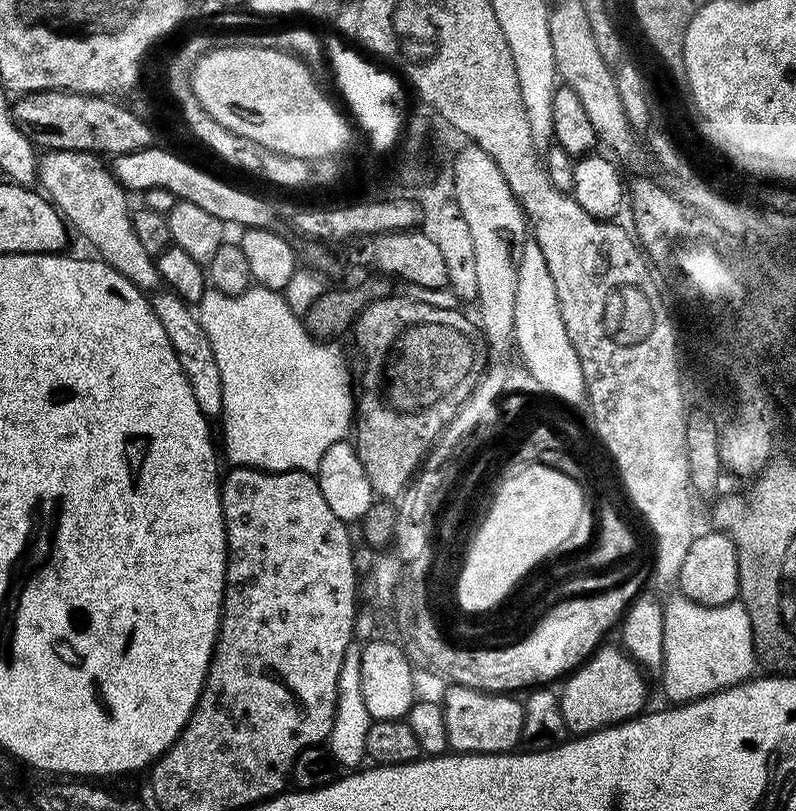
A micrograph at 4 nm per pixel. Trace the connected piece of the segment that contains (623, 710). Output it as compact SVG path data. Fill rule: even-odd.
M623 647L597 648L563 681L564 689L559 689L558 692L562 718L569 733L599 732L601 728L622 724L641 715L645 711L644 703L648 700L648 684L644 681L643 674L645 675L641 665Z

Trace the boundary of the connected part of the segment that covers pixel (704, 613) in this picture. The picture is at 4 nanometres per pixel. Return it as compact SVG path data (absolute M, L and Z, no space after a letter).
M676 594L672 601L664 604L664 663L662 673L664 672L664 692L669 696L673 705L689 704L692 700L701 700L703 696L709 696L715 692L720 692L724 688L732 688L735 684L743 684L745 680L753 675L752 672L758 668L758 657L756 654L756 643L752 641L752 623L750 614L745 610L743 603L733 602L723 604L722 606L706 606L693 600L687 600L682 594Z

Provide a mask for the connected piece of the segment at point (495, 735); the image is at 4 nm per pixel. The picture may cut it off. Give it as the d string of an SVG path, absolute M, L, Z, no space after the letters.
M452 684L442 699L448 746L453 753L489 756L495 752L513 751L521 743L524 706L512 694L480 692L464 684Z

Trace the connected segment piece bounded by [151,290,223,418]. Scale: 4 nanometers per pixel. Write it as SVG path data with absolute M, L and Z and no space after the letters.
M170 290L155 293L151 297L151 301L152 309L158 315L158 320L166 330L175 353L178 354L179 364L187 375L194 398L197 399L198 408L202 410L204 416L219 417L223 413L221 375L218 371L218 362L214 359L213 348L210 346L209 339L206 338L206 334L201 330L199 319L187 301Z

